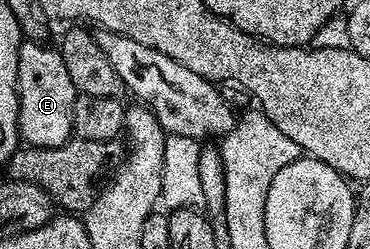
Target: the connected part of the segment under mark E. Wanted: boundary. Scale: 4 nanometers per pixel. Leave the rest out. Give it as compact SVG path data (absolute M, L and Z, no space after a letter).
M30 39L20 44L17 59L17 87L19 88L19 136L27 145L61 147L66 141L72 140L73 103L77 94L73 87L73 79L69 79L65 59L54 44Z

